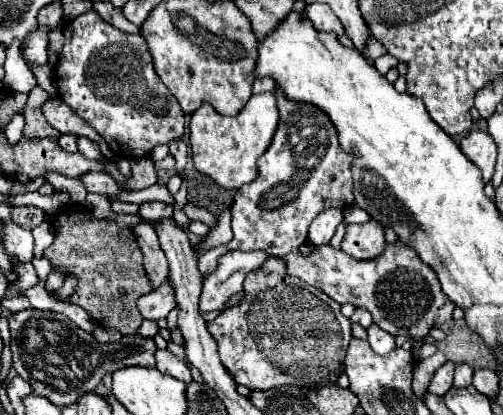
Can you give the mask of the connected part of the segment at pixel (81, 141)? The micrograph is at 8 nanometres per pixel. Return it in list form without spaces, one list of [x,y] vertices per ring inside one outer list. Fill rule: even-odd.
[[[78,135],[78,151],[80,151],[86,159],[102,159],[100,145],[94,143],[92,139],[84,137],[84,135]]]

